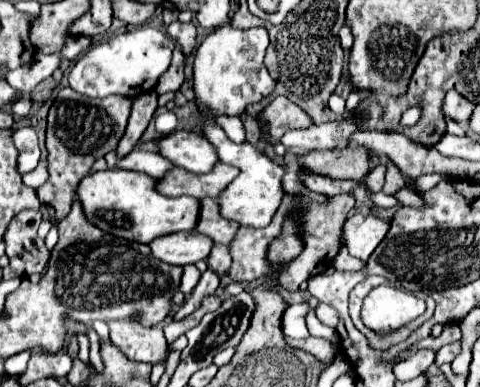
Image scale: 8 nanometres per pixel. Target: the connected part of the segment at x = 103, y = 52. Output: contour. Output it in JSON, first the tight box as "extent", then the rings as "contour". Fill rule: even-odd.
{"extent":[70,27,174,97],"contour":[[[140,27],[136,31],[120,33],[102,45],[94,45],[70,69],[70,87],[86,97],[126,95],[136,97],[156,87],[160,75],[170,67],[174,41],[154,27]]]}

